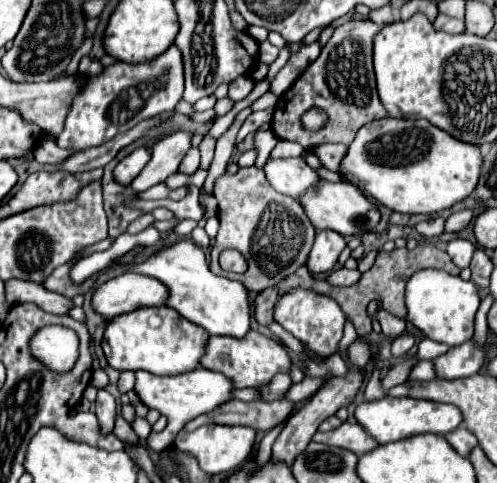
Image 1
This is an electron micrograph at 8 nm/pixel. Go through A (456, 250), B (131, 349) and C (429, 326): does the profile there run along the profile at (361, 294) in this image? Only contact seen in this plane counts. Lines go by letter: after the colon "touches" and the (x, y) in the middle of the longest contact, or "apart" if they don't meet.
A: touches (451, 258)
B: apart
C: touches (415, 272)

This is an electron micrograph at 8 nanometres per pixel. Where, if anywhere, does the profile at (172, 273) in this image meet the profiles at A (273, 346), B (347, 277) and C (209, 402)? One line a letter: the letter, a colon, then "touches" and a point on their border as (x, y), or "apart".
A: touches (232, 336)
B: apart
C: apart

